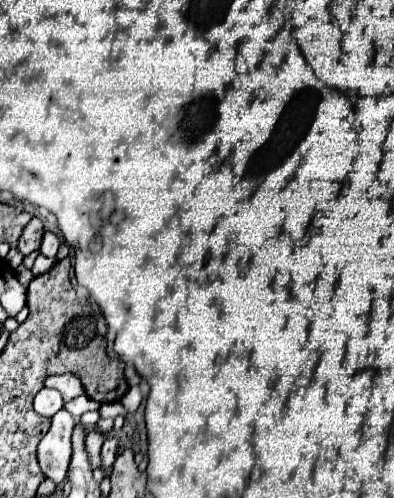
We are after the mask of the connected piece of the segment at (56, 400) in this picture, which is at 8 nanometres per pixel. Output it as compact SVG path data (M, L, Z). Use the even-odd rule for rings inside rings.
M43 388L37 392L35 396L35 402L33 402L33 408L37 414L45 416L45 418L51 418L55 416L61 408L63 408L63 400L61 400L61 394L57 390L49 390L49 388Z

